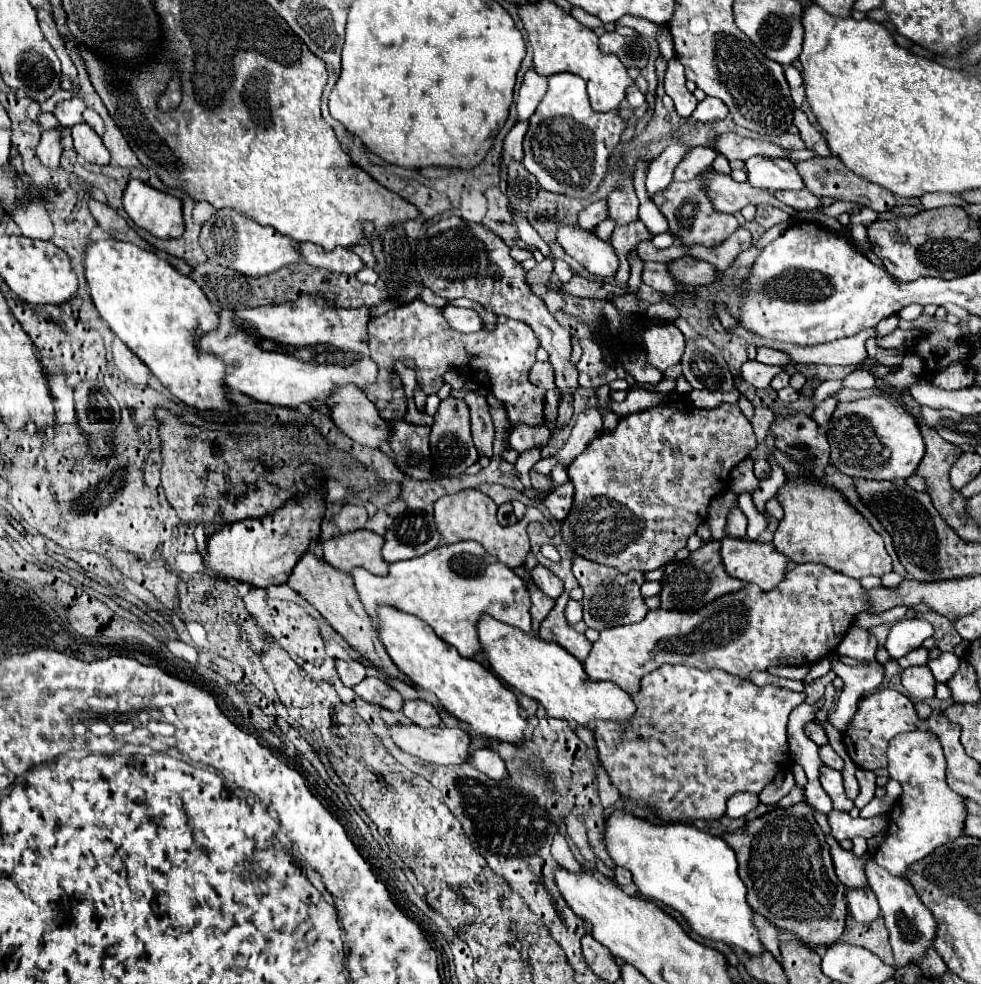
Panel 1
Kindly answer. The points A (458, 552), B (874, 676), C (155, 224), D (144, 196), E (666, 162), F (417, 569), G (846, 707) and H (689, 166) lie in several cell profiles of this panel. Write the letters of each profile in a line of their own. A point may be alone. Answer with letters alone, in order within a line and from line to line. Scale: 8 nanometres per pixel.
A F
B G
C D
E
H

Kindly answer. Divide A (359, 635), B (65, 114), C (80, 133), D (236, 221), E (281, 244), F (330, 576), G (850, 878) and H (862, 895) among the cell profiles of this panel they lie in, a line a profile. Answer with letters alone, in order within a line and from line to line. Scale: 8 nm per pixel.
A F
B
C
D E
G
H

